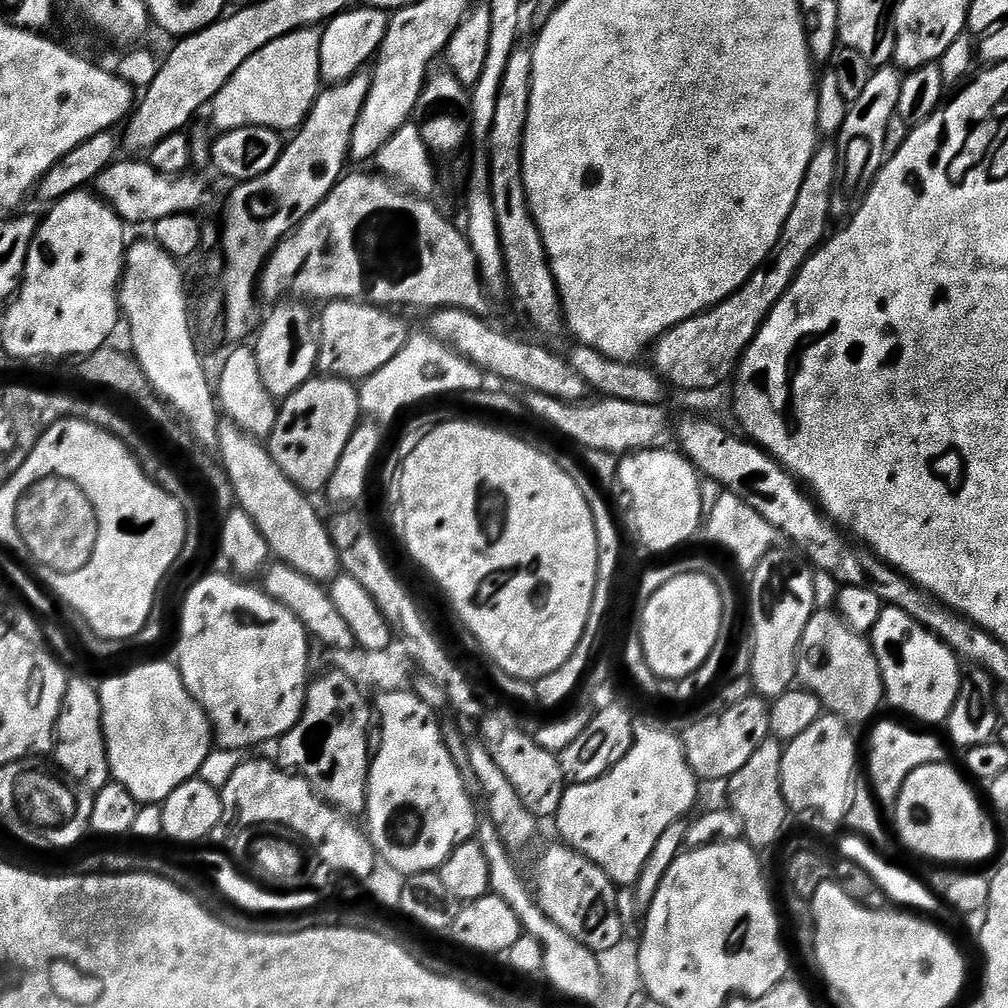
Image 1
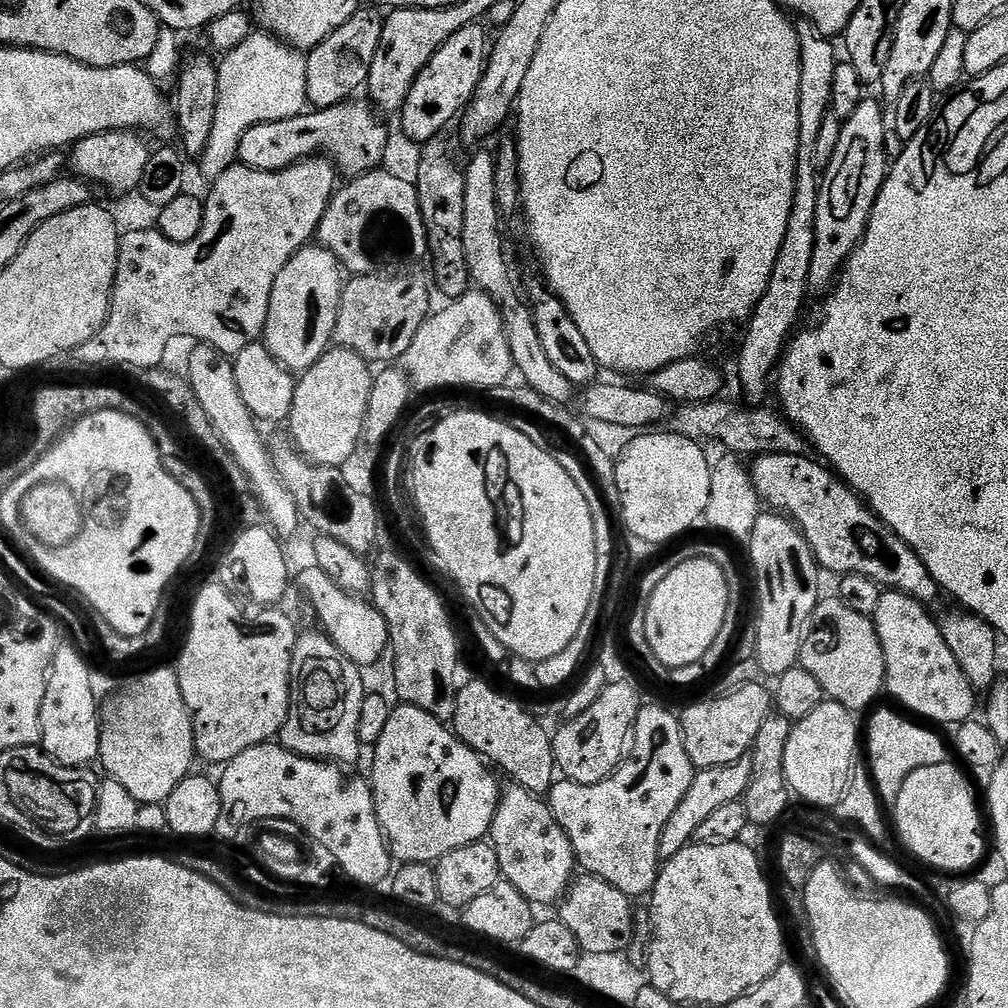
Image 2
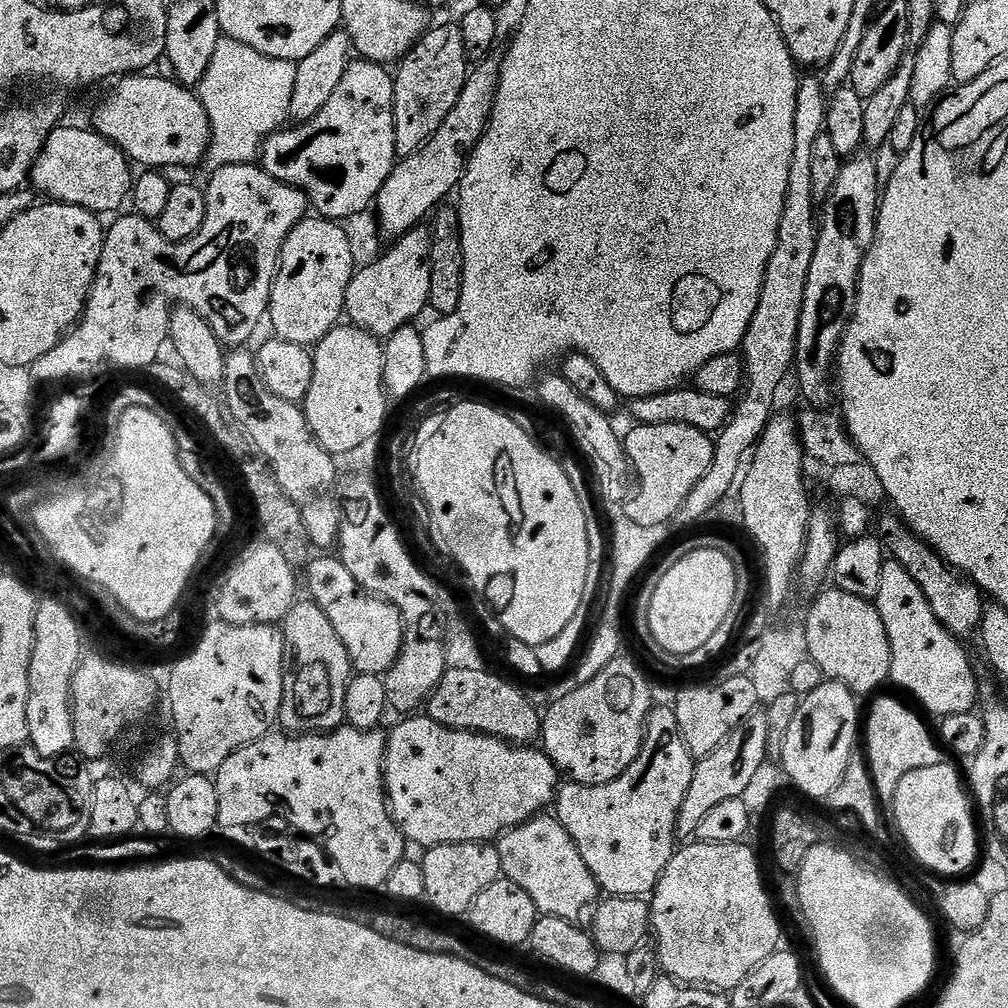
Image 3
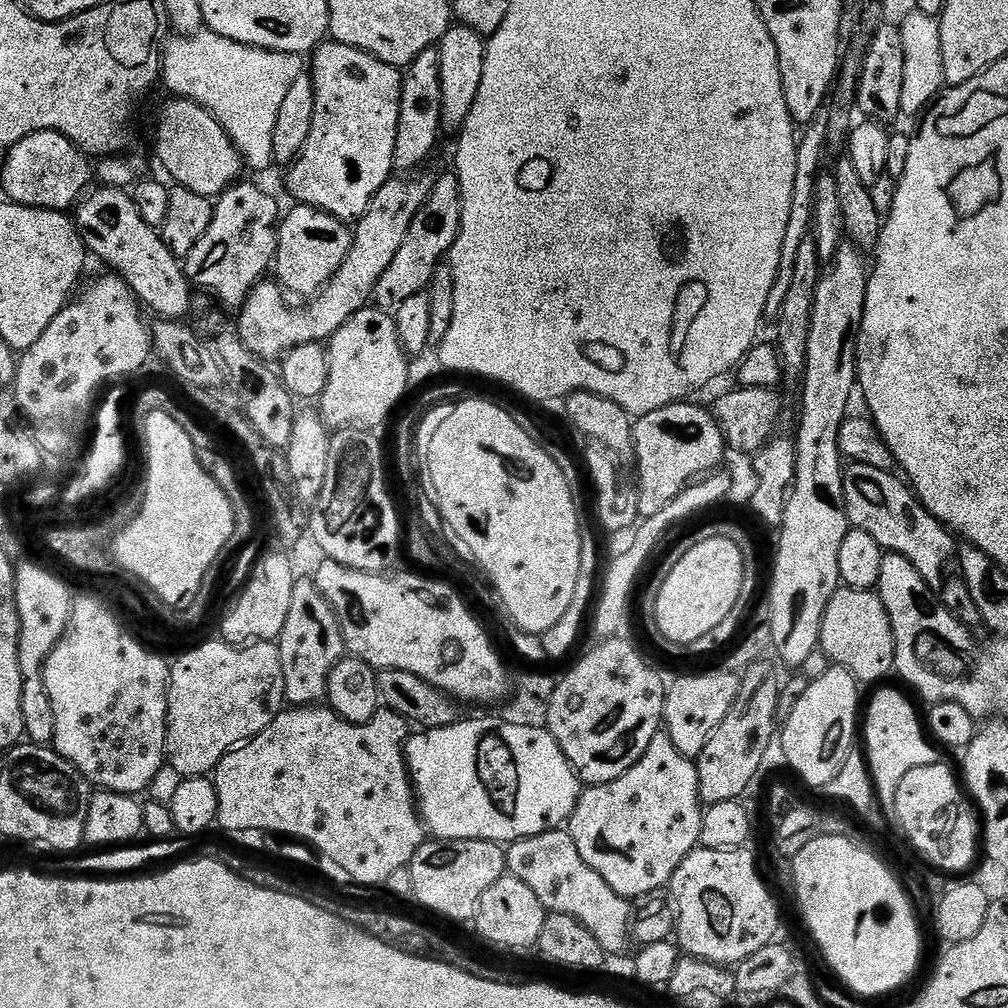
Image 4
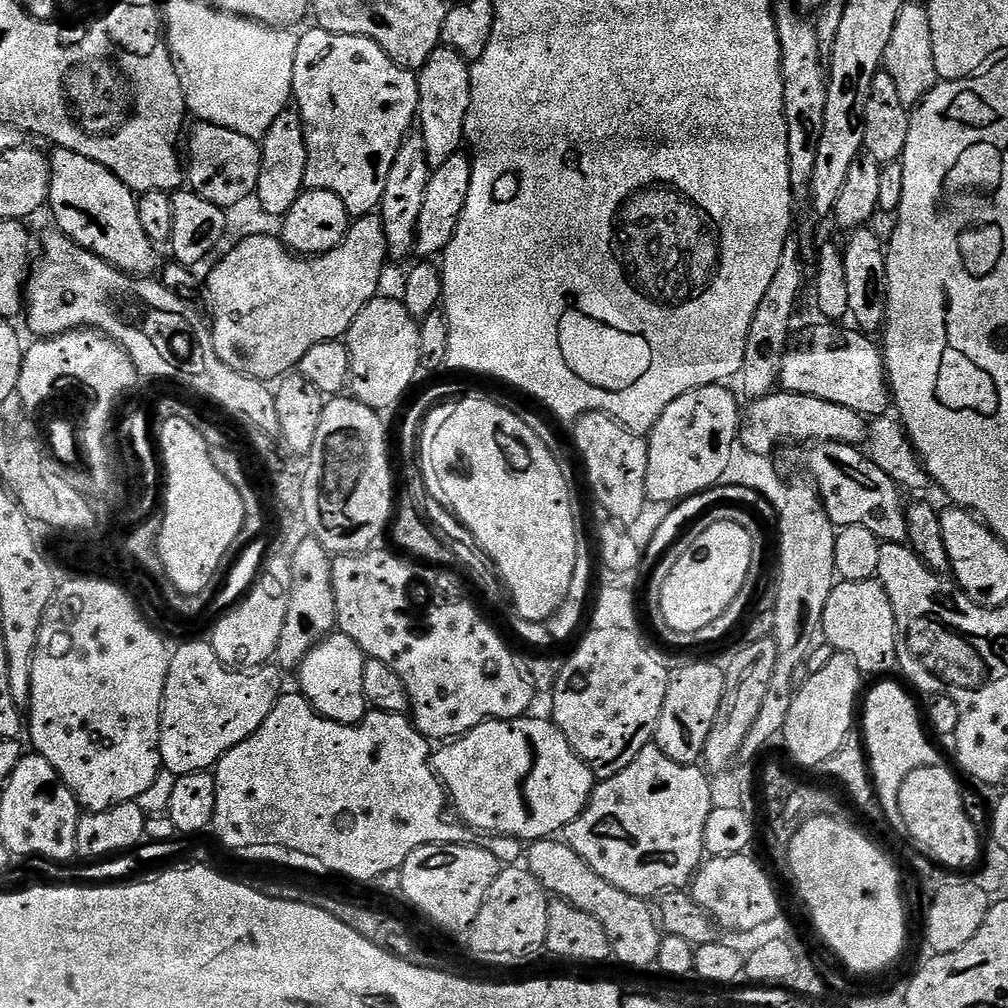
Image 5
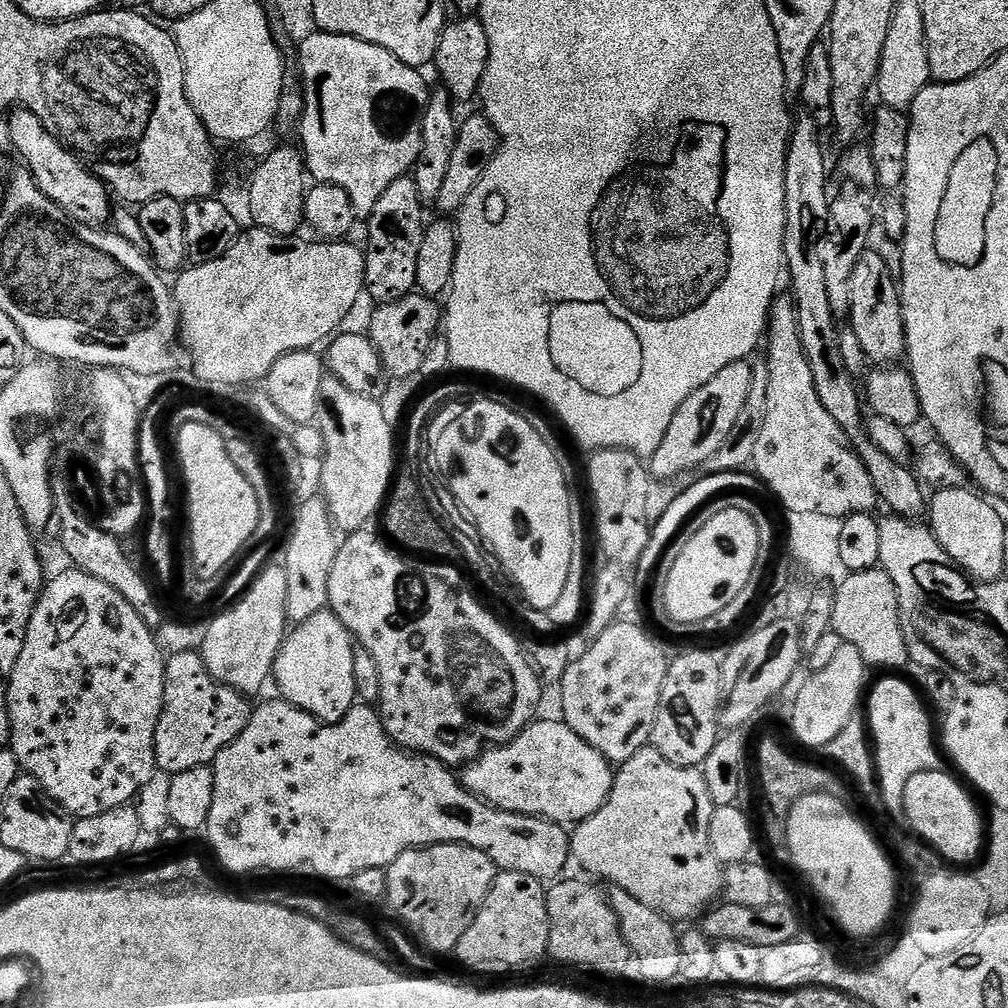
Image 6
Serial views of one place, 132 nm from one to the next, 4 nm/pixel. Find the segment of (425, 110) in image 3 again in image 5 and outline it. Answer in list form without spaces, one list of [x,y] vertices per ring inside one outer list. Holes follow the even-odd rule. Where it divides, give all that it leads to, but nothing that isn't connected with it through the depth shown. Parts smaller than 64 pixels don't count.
[[[418,134],[405,136],[398,150],[398,158],[394,158],[394,166],[390,166],[390,178],[386,178],[386,190],[382,190],[382,202],[378,215],[384,233],[389,257],[393,261],[404,260],[413,255],[416,247],[416,231],[418,230],[418,214],[422,214],[422,198],[426,194],[426,182],[430,175],[426,158],[426,142]]]

